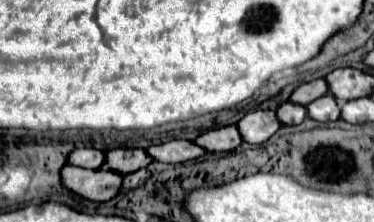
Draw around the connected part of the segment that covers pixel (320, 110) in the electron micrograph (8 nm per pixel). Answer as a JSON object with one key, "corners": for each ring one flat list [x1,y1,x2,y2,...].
{"corners":[[324,95,316,101,312,101,306,109,308,109,308,117,314,121,320,121,320,123,336,121,340,117,340,107,338,107,336,99,330,95]]}

